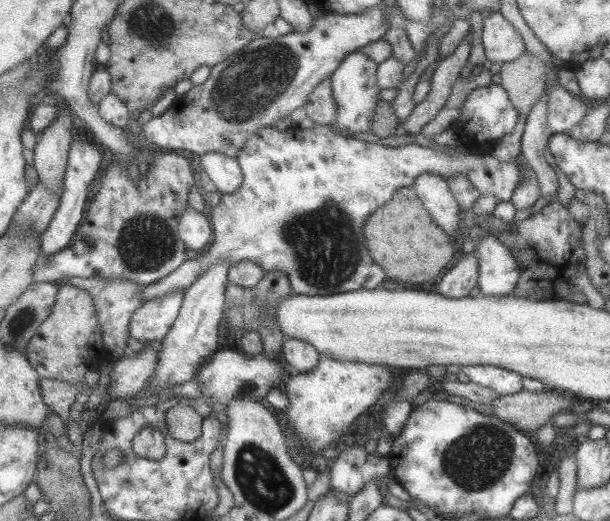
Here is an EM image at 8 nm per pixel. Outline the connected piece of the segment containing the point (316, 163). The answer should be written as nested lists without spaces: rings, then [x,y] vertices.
[[[315,124],[306,129],[291,125],[284,131],[277,130],[275,125],[260,127],[247,138],[236,160],[242,173],[242,182],[233,193],[221,194],[218,204],[211,209],[209,221],[213,242],[207,253],[183,260],[165,277],[143,286],[140,291],[142,302],[159,299],[176,289],[185,291],[218,261],[234,264],[247,260],[264,272],[280,271],[290,279],[295,294],[324,296],[373,289],[385,279],[385,273],[371,261],[367,253],[363,224],[378,207],[391,199],[392,192],[397,188],[410,187],[414,179],[425,172],[445,179],[459,172],[465,174],[480,194],[491,194],[500,202],[507,201],[518,184],[513,160],[500,164],[489,153],[449,154],[441,152],[439,148],[433,150],[411,143],[398,147],[383,146],[333,133],[329,125]]]

